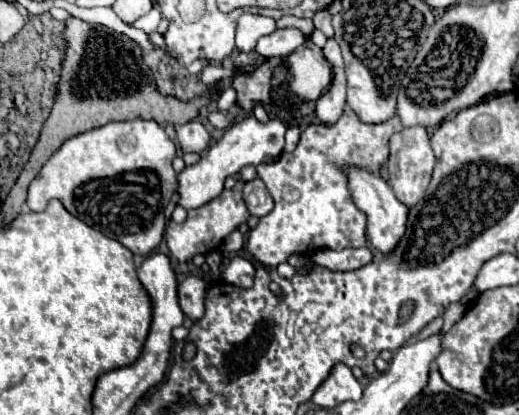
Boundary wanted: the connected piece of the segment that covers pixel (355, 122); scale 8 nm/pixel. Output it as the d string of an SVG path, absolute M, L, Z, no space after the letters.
M348 107L332 127L322 123L308 125L292 153L282 153L278 161L256 167L258 177L266 183L266 189L274 199L274 209L250 231L246 251L258 263L276 267L292 253L306 255L308 251L318 249L364 247L366 217L356 209L341 168L357 164L378 172L386 161L369 161L369 155L388 155L388 139L400 129L402 123L398 117L380 125L368 125Z

